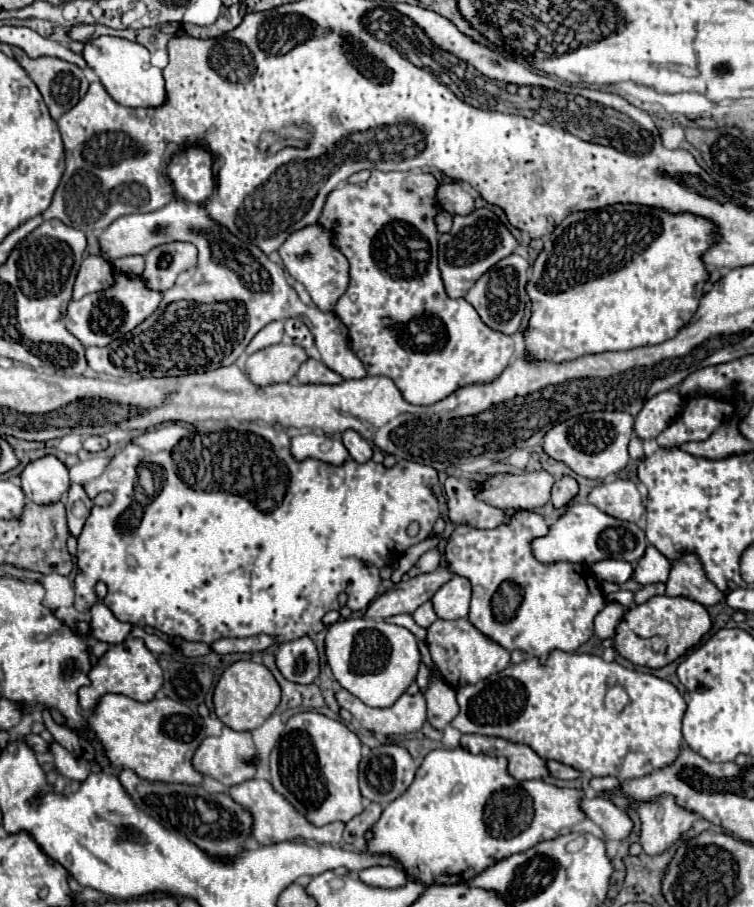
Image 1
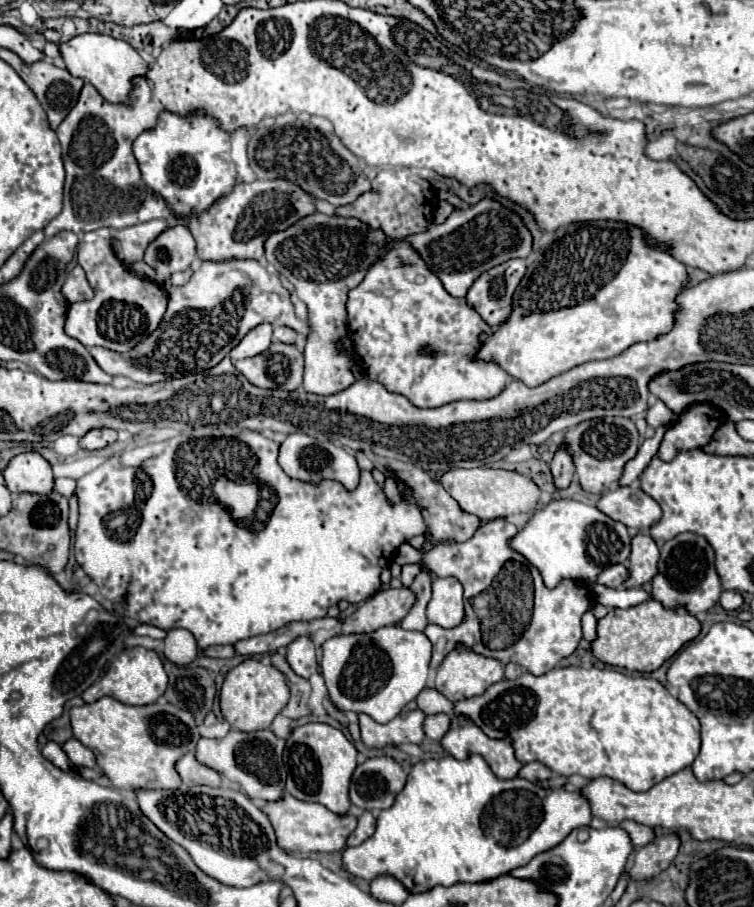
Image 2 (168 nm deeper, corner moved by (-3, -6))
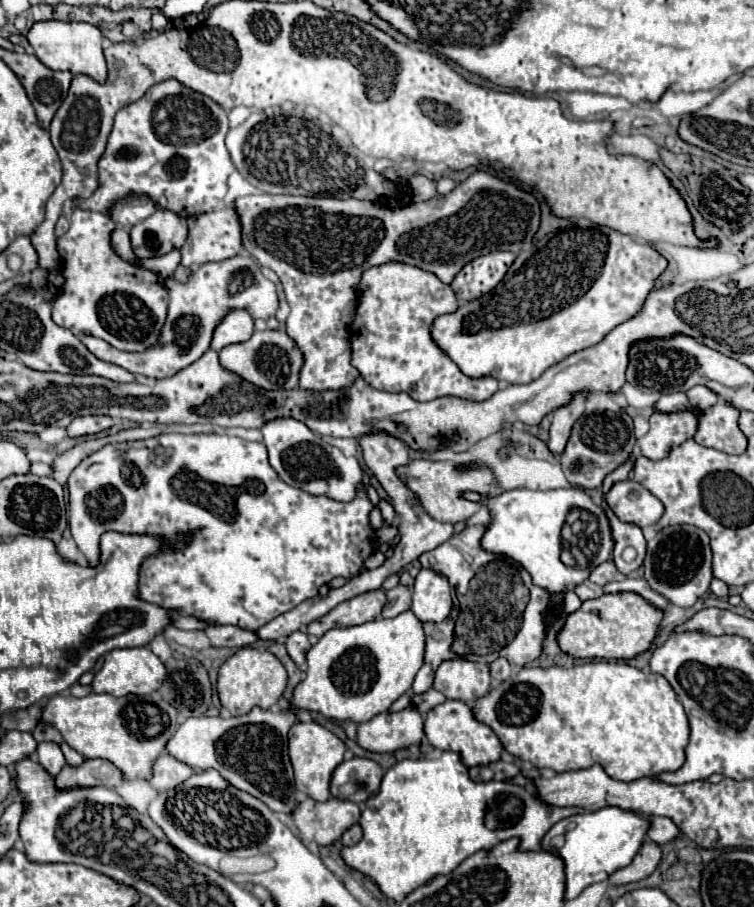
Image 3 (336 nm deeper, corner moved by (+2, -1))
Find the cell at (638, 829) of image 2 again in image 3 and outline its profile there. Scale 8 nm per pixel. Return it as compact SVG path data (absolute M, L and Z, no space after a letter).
M653 817L651 821L651 829L647 833L647 837L659 845L673 841L677 835L681 835L679 827L669 819L669 817Z

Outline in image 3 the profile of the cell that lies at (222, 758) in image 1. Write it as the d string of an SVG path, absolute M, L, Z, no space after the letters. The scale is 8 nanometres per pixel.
M163 753L153 763L153 775L151 775L151 779L147 779L147 783L155 791L169 791L169 789L177 787L179 783L183 783L185 779L189 779L191 773L195 773L191 767L187 767L185 763Z

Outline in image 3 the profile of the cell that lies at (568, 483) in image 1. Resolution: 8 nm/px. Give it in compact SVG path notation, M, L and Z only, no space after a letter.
M579 391L577 395L573 395L573 399L565 407L557 407L557 411L553 411L553 423L551 423L551 431L549 431L549 449L555 455L563 453L571 427L581 417L589 395L591 395L589 391Z

